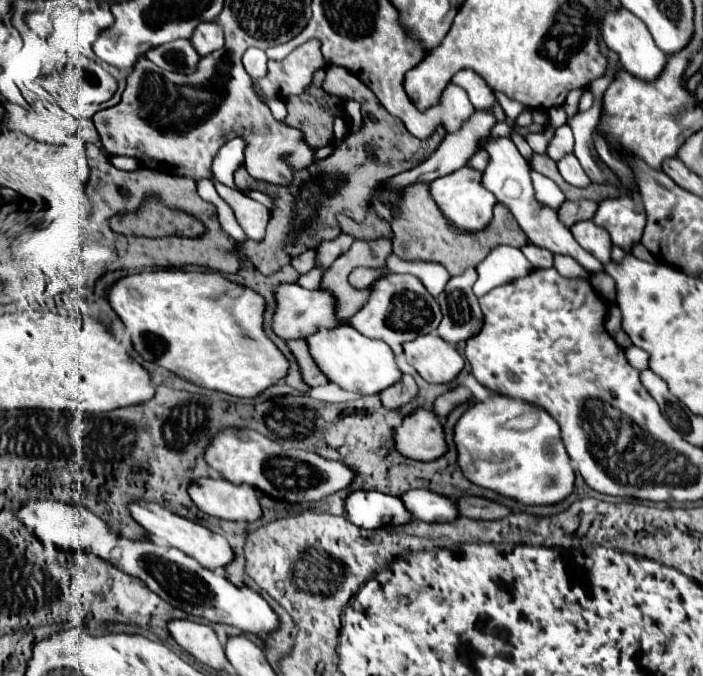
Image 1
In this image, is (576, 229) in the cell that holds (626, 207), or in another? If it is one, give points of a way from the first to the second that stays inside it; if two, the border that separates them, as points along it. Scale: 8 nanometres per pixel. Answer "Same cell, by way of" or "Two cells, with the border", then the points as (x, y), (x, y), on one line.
Two cells, with the border (592, 218), (597, 226), (602, 226), (609, 232), (614, 245)

